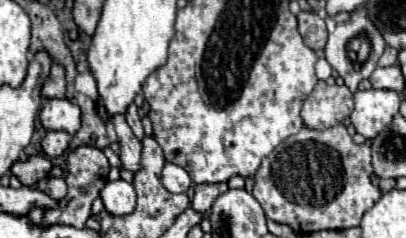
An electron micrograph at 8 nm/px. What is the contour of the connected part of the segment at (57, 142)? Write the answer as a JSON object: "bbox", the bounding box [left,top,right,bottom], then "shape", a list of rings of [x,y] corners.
{"bbox":[41,131,71,159],"shape":[[[49,131],[49,133],[45,135],[45,139],[43,139],[41,145],[43,145],[45,155],[51,157],[51,159],[55,159],[55,157],[59,157],[59,155],[63,155],[63,153],[67,151],[69,143],[71,143],[71,135],[69,135],[69,133]]]}

